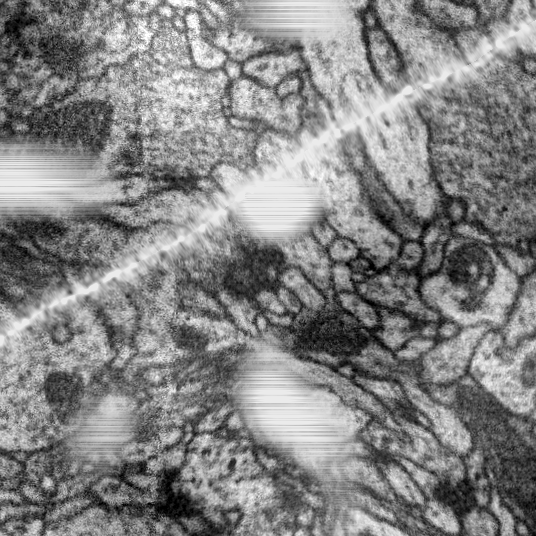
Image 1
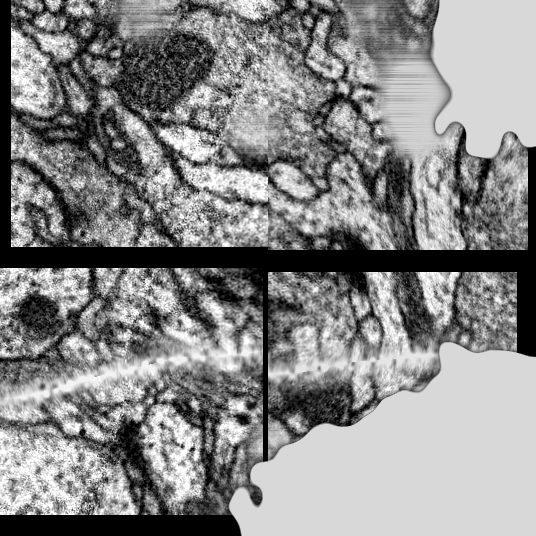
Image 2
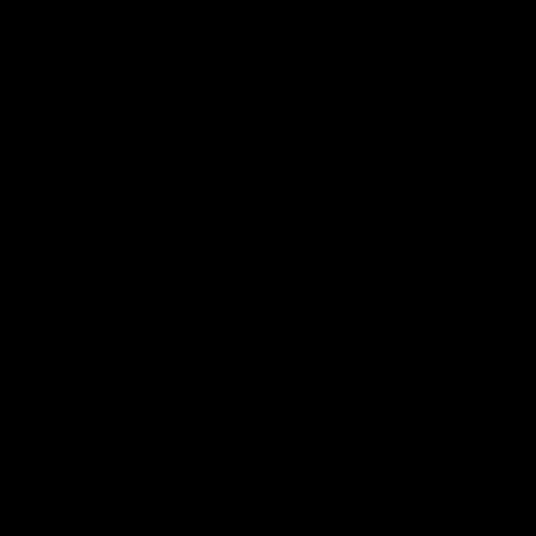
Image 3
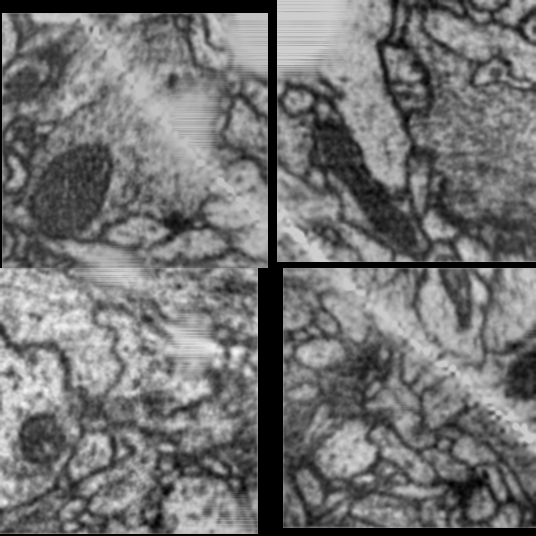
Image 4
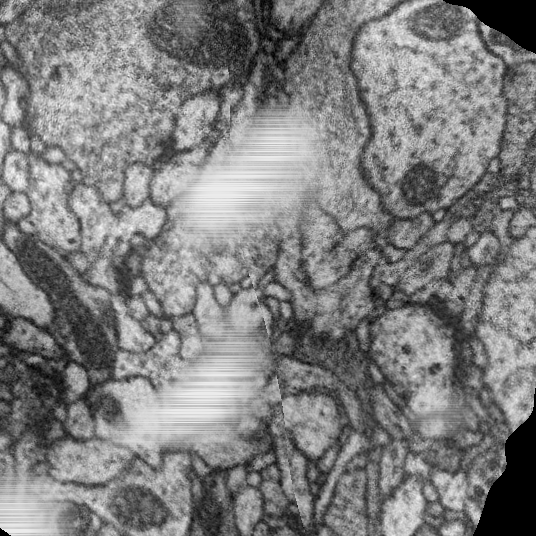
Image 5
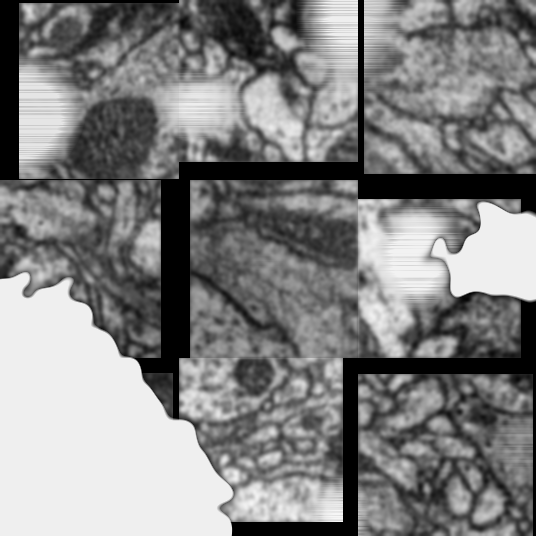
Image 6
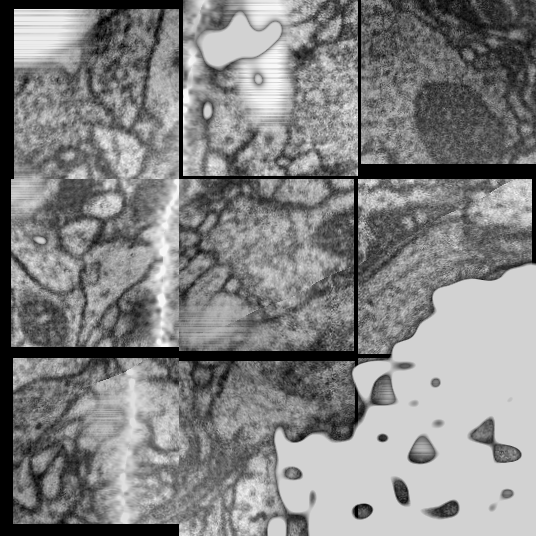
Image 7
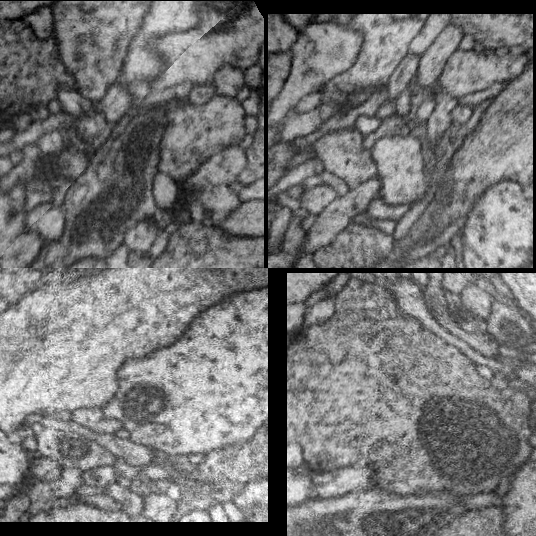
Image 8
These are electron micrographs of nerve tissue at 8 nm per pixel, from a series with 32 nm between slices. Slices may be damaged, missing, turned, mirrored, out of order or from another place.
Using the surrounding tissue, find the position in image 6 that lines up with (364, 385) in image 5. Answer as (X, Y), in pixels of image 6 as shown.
(101, 275)

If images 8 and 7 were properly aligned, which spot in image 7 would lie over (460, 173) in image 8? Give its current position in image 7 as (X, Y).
(222, 435)

